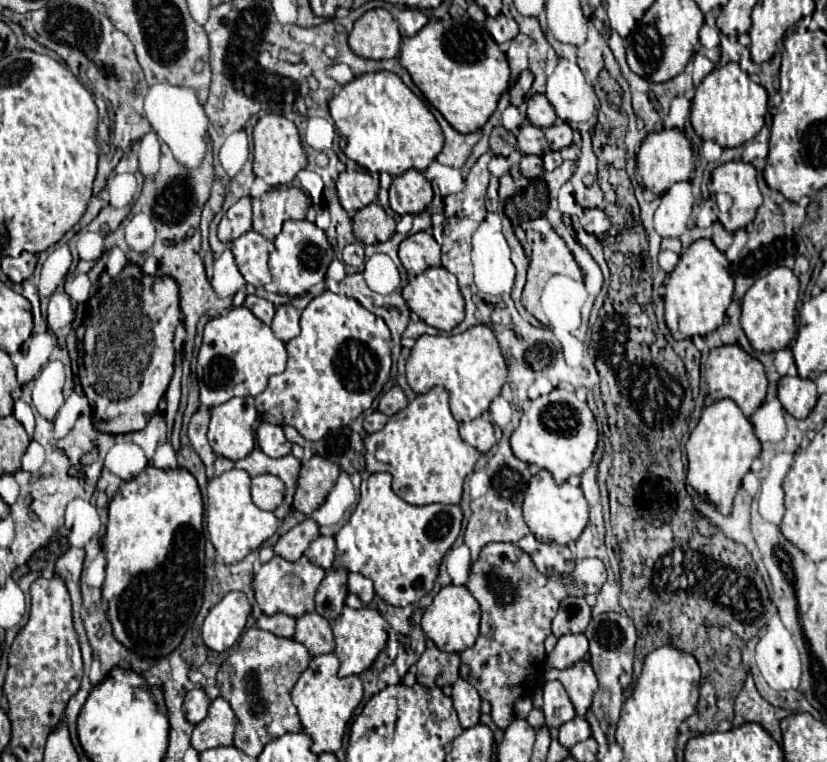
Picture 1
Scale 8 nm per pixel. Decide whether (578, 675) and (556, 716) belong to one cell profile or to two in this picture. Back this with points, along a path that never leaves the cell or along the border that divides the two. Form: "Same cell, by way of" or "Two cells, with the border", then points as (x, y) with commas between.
Two cells, with the border (546, 681), (558, 680), (563, 684), (575, 707), (576, 715)

